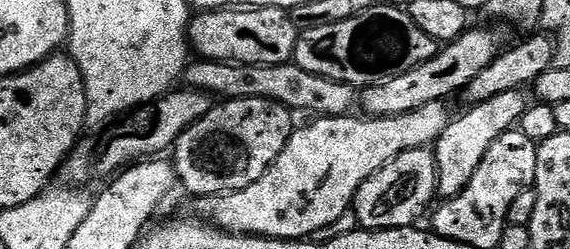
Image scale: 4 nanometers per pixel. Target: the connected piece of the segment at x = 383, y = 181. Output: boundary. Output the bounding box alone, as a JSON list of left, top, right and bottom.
[353,148,437,231]

